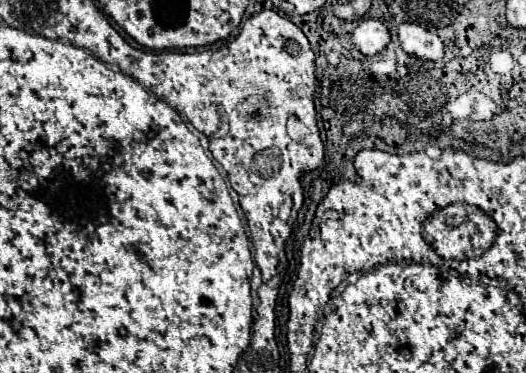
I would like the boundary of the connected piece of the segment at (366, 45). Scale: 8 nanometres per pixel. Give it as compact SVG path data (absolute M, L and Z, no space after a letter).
M363 17L357 25L357 29L353 31L351 41L363 55L371 57L389 45L391 35L389 35L389 29L381 21L371 19L371 17Z

